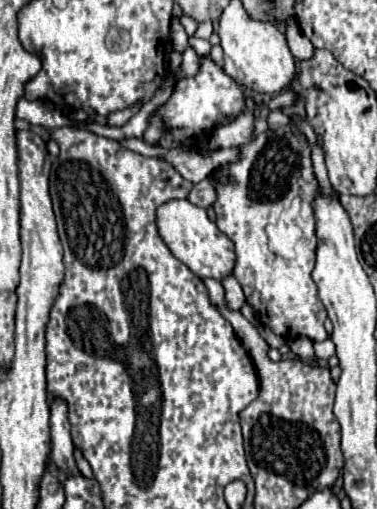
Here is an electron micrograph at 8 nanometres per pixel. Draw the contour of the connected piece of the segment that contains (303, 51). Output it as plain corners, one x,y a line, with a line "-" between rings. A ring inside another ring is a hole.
289,17
287,19
287,27
285,27
285,37
287,37
287,45
289,45
289,49
291,49
291,53
293,53
293,57
297,59
297,61
301,61
301,59
309,59
309,57
313,57
313,45
311,45
311,41
301,33
301,29
299,29
299,25
297,25
297,21
293,21
295,17

